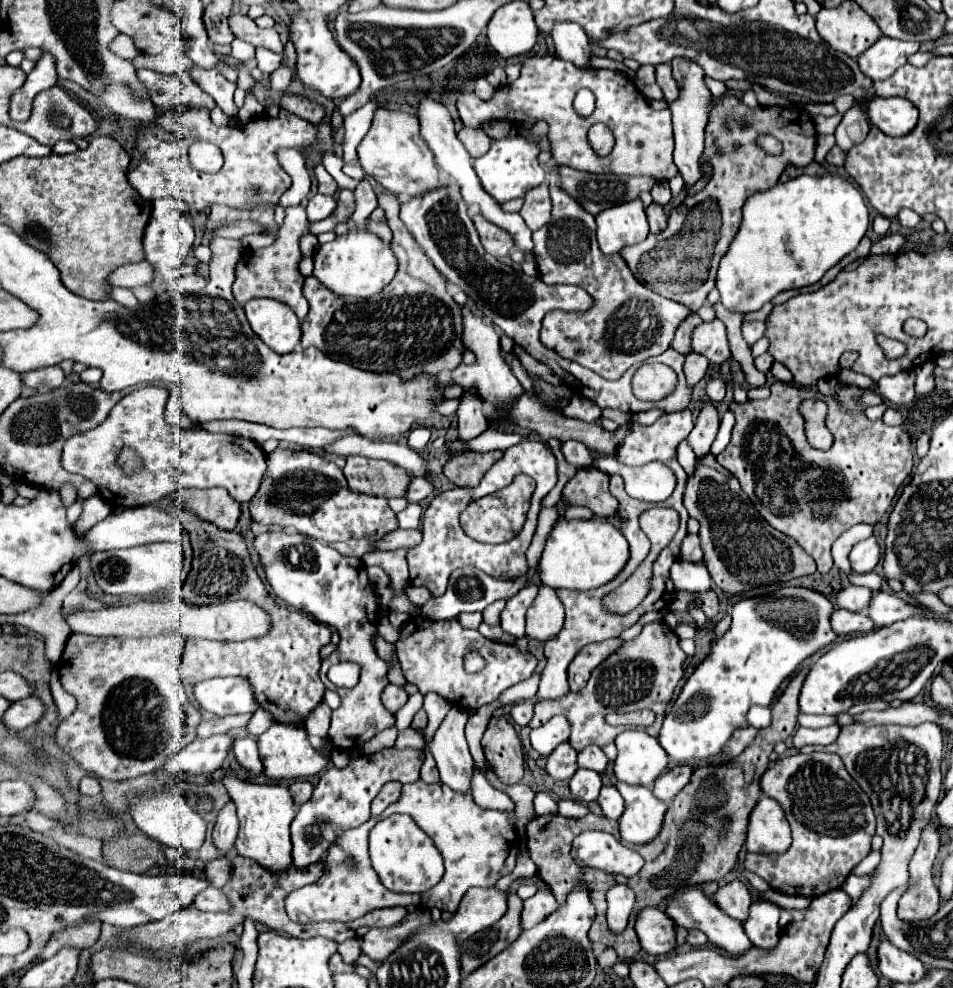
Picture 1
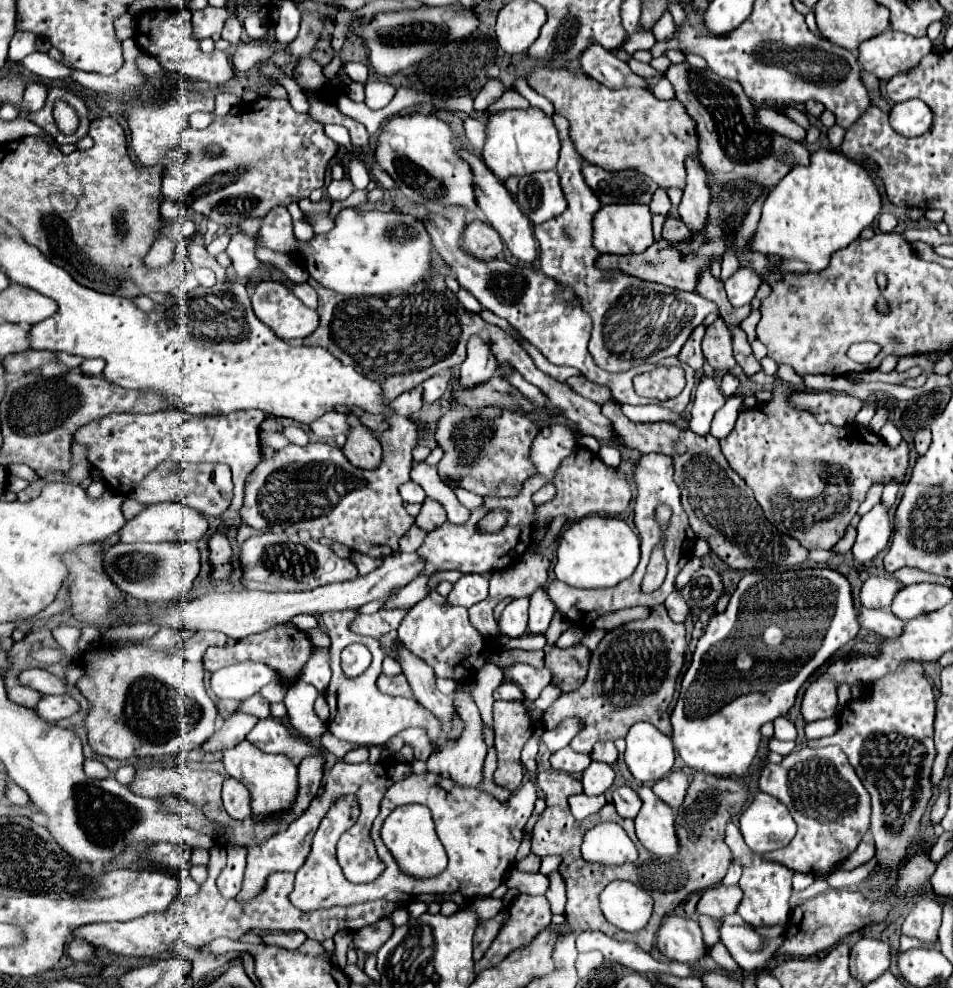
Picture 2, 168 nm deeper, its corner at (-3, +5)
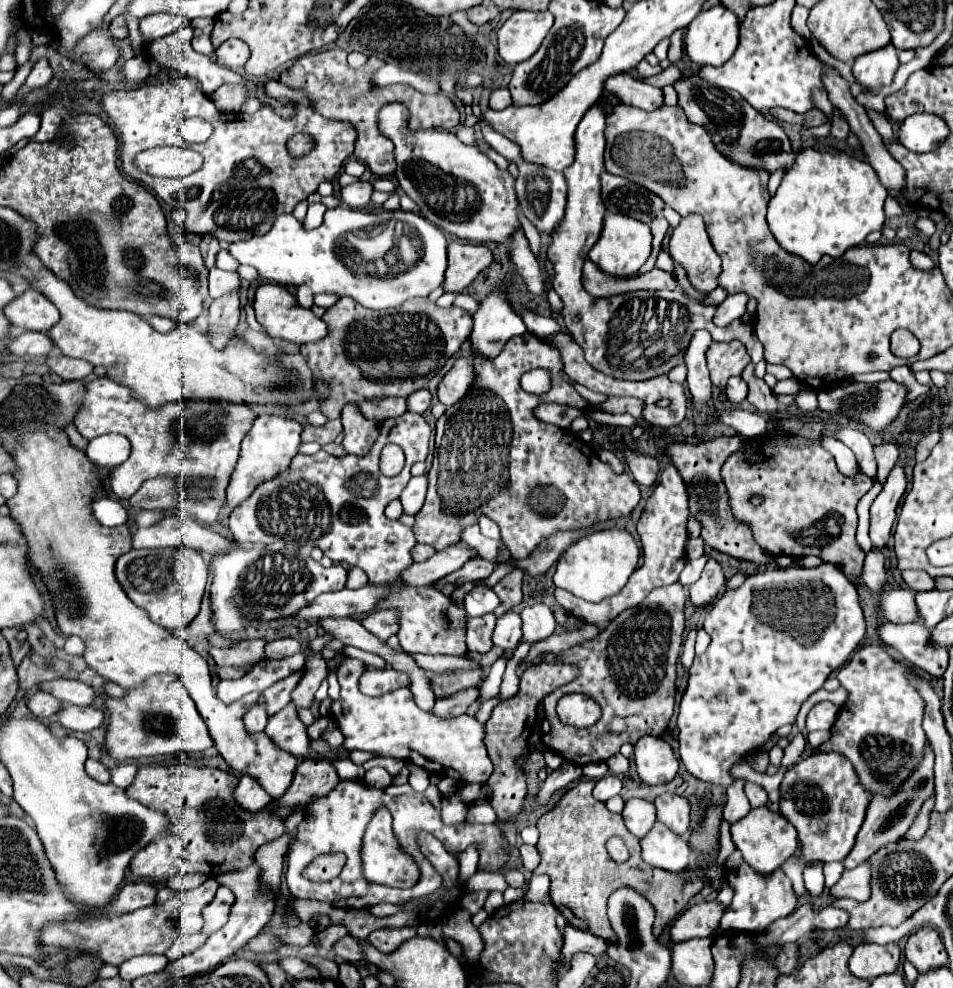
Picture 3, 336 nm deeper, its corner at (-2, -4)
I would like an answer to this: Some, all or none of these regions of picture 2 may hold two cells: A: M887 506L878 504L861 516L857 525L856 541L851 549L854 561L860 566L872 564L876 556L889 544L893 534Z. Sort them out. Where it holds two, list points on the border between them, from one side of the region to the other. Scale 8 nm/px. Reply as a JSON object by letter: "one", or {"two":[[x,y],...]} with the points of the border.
{"A":"one"}

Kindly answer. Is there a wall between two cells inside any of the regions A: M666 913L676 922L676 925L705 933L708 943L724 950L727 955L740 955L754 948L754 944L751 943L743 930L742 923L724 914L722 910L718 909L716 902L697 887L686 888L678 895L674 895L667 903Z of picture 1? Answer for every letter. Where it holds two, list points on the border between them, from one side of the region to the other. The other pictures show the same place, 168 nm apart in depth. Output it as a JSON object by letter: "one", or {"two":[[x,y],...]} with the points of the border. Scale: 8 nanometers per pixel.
{"A":"one"}

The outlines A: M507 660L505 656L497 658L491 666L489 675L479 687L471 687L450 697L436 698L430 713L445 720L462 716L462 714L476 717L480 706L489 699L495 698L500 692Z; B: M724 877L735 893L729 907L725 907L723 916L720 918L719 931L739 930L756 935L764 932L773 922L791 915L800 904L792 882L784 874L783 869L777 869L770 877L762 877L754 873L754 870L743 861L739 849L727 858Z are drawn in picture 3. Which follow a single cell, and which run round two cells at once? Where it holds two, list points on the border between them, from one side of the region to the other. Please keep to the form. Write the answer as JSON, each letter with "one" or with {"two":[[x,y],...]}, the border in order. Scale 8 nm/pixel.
{"A":{"two":[[479,687],[479,695],[465,710],[465,713]]},"B":"one"}

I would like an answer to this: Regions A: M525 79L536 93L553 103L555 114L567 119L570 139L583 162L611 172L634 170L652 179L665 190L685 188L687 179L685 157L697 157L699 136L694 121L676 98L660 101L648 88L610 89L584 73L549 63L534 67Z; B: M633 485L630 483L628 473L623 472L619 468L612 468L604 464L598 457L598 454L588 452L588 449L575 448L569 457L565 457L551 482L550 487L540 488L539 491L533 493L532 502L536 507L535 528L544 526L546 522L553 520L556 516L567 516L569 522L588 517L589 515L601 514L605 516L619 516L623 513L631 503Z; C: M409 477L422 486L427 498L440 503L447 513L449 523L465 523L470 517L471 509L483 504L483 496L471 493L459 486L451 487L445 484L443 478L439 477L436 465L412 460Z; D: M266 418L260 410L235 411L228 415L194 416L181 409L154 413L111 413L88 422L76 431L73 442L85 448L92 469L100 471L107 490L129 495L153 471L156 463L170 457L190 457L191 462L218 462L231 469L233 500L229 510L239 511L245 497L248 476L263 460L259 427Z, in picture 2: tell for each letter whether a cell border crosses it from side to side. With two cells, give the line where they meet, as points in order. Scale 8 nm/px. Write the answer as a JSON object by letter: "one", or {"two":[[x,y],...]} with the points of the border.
{"A":"one","B":{"two":[[550,486],[555,489],[555,495],[544,504],[537,506]]},"C":{"two":[[452,487],[457,500],[470,510]]},"D":"one"}

